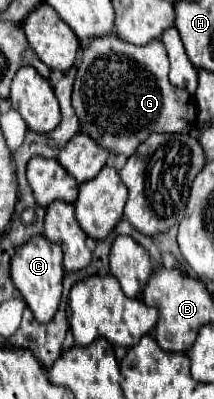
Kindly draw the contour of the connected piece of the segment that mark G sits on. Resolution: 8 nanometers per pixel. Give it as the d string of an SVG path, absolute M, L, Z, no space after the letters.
M109 34L105 38L93 38L81 54L81 66L77 68L71 100L81 122L81 130L87 132L99 146L103 146L111 154L115 156L123 154L127 158L153 132L165 132L165 134L191 132L197 116L197 108L191 96L185 92L177 92L177 88L169 84L167 52L159 38L151 40L147 46L127 44L115 34Z

